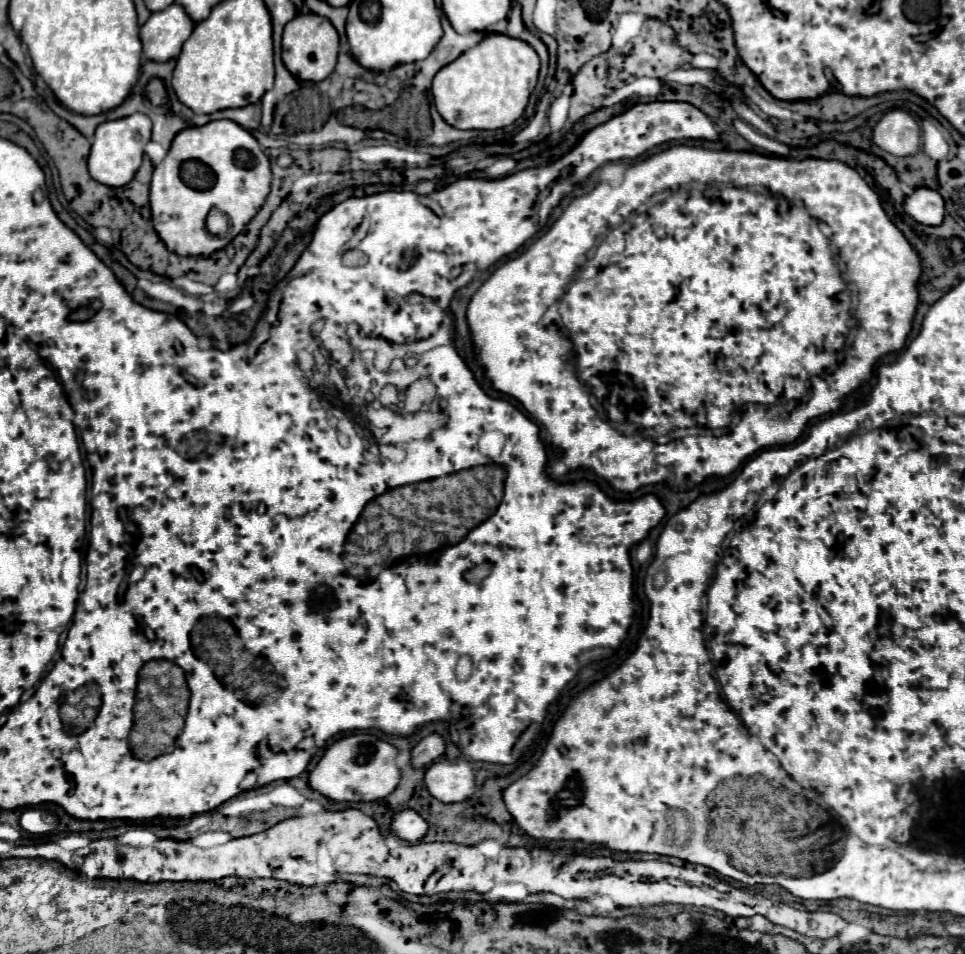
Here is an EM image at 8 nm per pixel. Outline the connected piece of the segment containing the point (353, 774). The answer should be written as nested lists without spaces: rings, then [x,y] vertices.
[[[352,734],[336,740],[310,772],[310,786],[336,802],[370,802],[382,800],[400,782],[400,768],[396,766],[398,748],[372,736],[372,734]]]

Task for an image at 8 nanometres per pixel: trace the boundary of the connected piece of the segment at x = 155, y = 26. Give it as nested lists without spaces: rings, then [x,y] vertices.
[[[170,4],[166,10],[154,12],[140,28],[144,56],[154,62],[176,58],[192,30],[194,22],[180,4]]]

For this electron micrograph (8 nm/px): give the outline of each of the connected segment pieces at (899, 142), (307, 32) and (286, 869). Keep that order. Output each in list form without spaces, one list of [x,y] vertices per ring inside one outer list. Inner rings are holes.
[[[890,110],[876,124],[874,142],[894,156],[914,156],[920,148],[920,126],[906,110]]]
[[[312,12],[310,14],[298,14],[284,28],[282,60],[294,78],[312,80],[312,82],[324,80],[334,70],[336,56],[338,56],[338,32],[328,18],[312,14]]]
[[[346,808],[338,812],[326,810],[322,814],[294,816],[278,822],[276,826],[260,834],[232,838],[226,844],[212,848],[198,848],[190,840],[158,840],[150,827],[131,826],[118,838],[102,838],[108,840],[94,842],[86,833],[67,833],[48,844],[32,846],[32,856],[62,860],[67,868],[80,874],[84,872],[90,878],[132,878],[138,882],[204,882],[220,880],[224,876],[238,876],[278,878],[300,886],[312,886],[332,882],[334,872],[360,872],[386,876],[394,880],[402,892],[408,894],[432,896],[450,890],[478,892],[478,876],[468,876],[468,872],[462,868],[462,846],[446,846],[442,842],[418,842],[426,834],[426,822],[420,820],[417,812],[398,812],[392,820],[392,830],[398,838],[406,842],[416,842],[410,844],[408,854],[402,854],[402,850],[392,852],[388,846],[382,844],[382,834],[374,818],[362,814],[356,808]],[[114,839],[118,843],[116,846]],[[63,851],[66,854],[60,854]]]

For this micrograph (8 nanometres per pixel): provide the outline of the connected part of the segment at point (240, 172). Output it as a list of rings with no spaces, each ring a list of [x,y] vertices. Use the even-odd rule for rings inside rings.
[[[212,120],[204,126],[190,126],[180,130],[176,138],[172,140],[172,146],[166,154],[166,158],[154,168],[152,174],[152,186],[150,186],[150,206],[152,206],[152,222],[158,232],[158,236],[164,240],[168,250],[184,256],[200,256],[200,254],[212,254],[220,250],[220,246],[226,246],[240,230],[244,224],[252,220],[256,210],[264,204],[264,198],[268,196],[270,190],[270,160],[264,154],[262,146],[258,140],[240,124],[232,120]],[[212,208],[218,208],[224,212],[230,220],[230,228],[226,234],[210,234],[206,230],[206,216]]]

